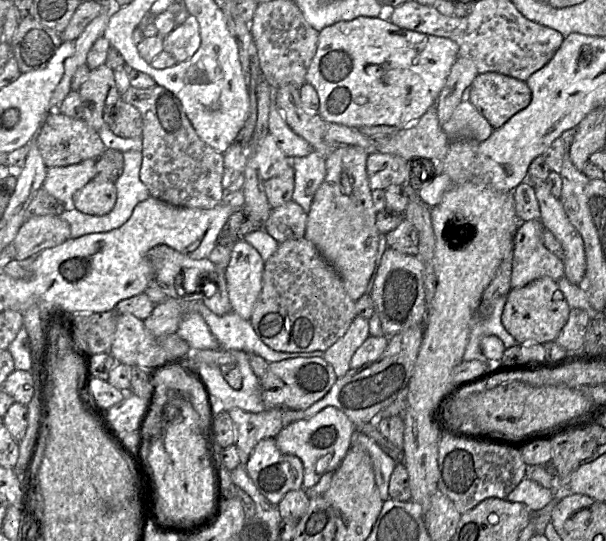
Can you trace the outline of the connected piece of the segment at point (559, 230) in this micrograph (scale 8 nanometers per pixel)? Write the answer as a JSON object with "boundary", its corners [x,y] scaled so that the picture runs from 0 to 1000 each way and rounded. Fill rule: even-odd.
{"boundary":[[[901,335],[880,344],[891,383],[891,407],[898,421],[904,423],[927,455],[932,512],[954,527],[967,501],[962,442],[937,403],[924,368],[909,357]]]}

